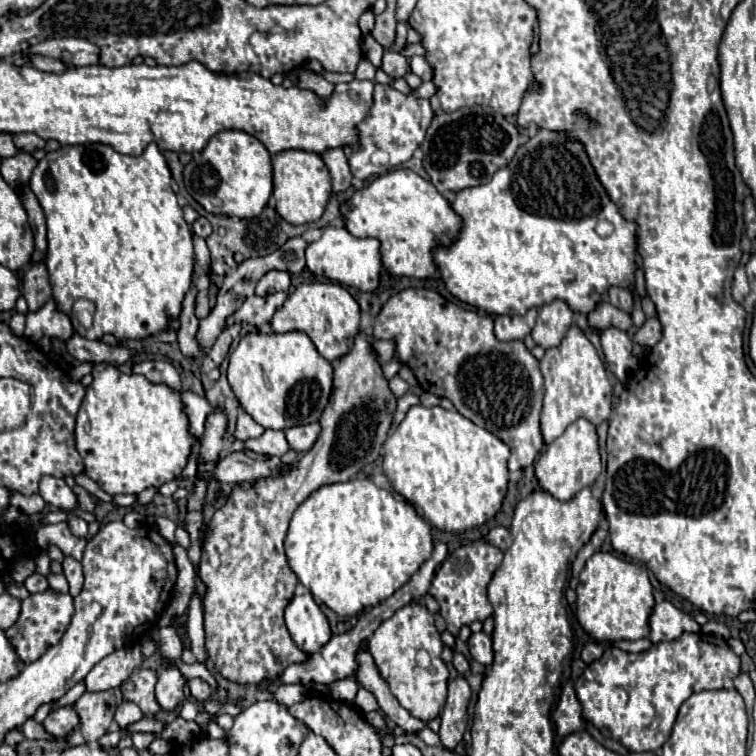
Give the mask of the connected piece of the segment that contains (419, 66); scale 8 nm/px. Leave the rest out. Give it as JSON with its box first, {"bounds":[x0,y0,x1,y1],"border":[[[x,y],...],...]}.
{"bounds":[410,56,432,82],"border":[[[422,56],[410,59],[410,71],[421,78],[423,82],[432,80],[432,69]]]}

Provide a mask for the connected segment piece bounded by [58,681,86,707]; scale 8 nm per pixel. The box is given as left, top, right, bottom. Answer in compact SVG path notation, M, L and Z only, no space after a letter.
M84 681L76 683L76 685L74 685L74 687L64 695L64 697L60 697L60 699L58 699L58 705L60 705L60 707L62 707L62 705L72 705L72 703L74 703L74 701L84 693L84 691L86 691Z

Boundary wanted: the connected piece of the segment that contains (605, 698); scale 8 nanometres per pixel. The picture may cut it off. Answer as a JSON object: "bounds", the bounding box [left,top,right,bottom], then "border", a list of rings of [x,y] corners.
{"bounds":[574,633,740,751],"border":[[[684,633],[676,641],[656,643],[644,653],[626,653],[608,647],[604,655],[590,663],[574,683],[582,705],[582,717],[604,737],[612,737],[630,751],[654,751],[668,741],[680,705],[698,691],[722,689],[724,679],[740,673],[740,657],[728,647],[726,639]]]}

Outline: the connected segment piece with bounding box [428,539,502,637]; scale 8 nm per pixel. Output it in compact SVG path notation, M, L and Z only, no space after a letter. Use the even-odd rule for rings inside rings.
M480 539L452 551L436 571L428 593L434 595L436 601L440 603L440 615L446 621L446 631L452 633L454 637L458 635L462 625L470 625L472 621L486 621L492 615L492 605L486 597L486 587L494 571L498 569L500 561L502 551Z

